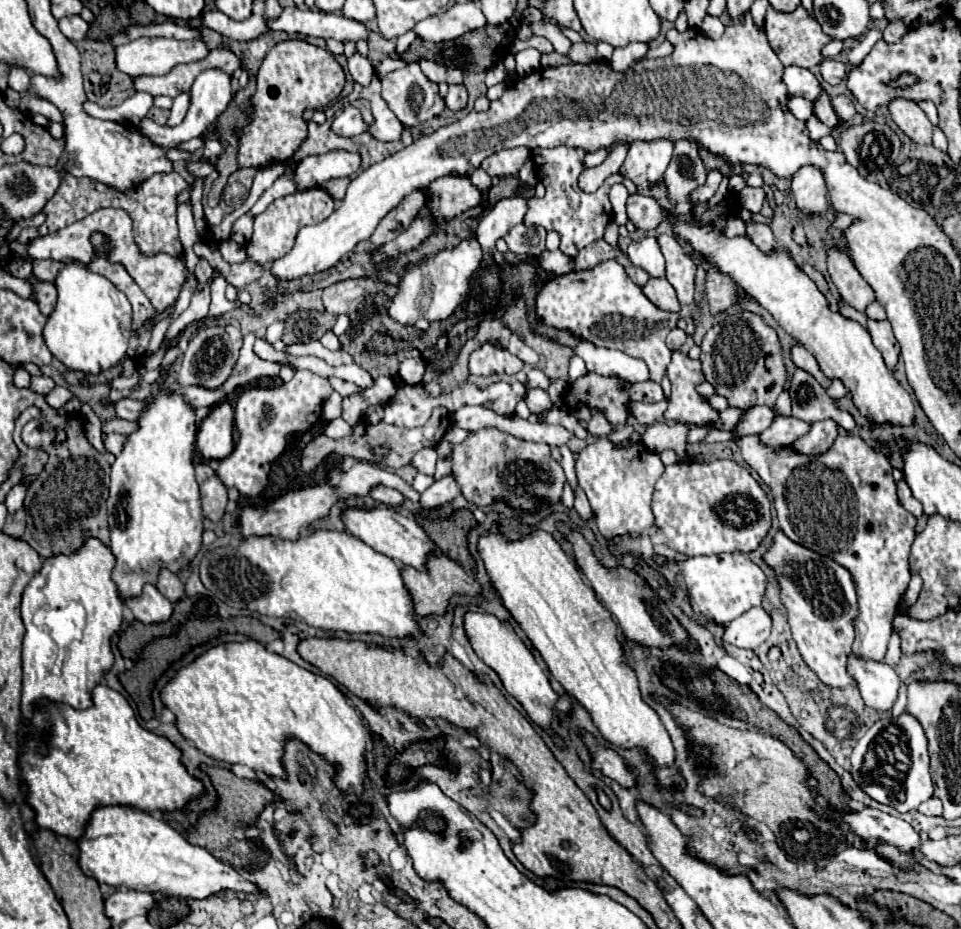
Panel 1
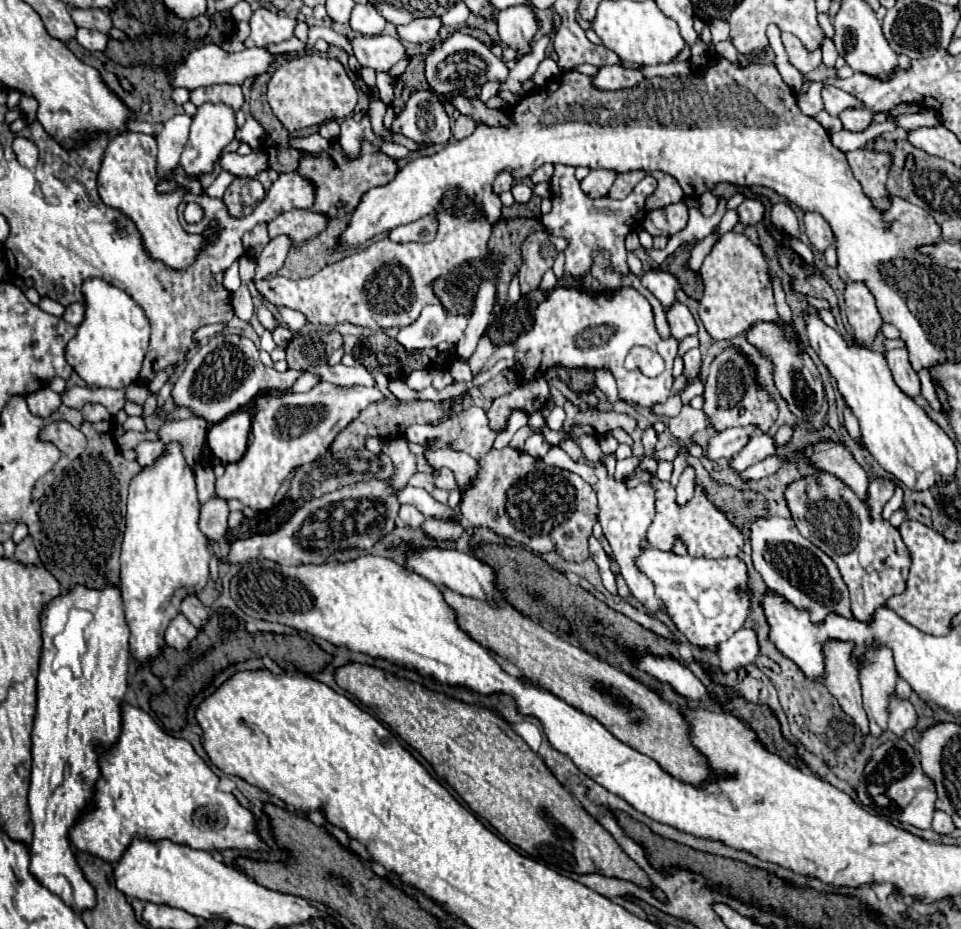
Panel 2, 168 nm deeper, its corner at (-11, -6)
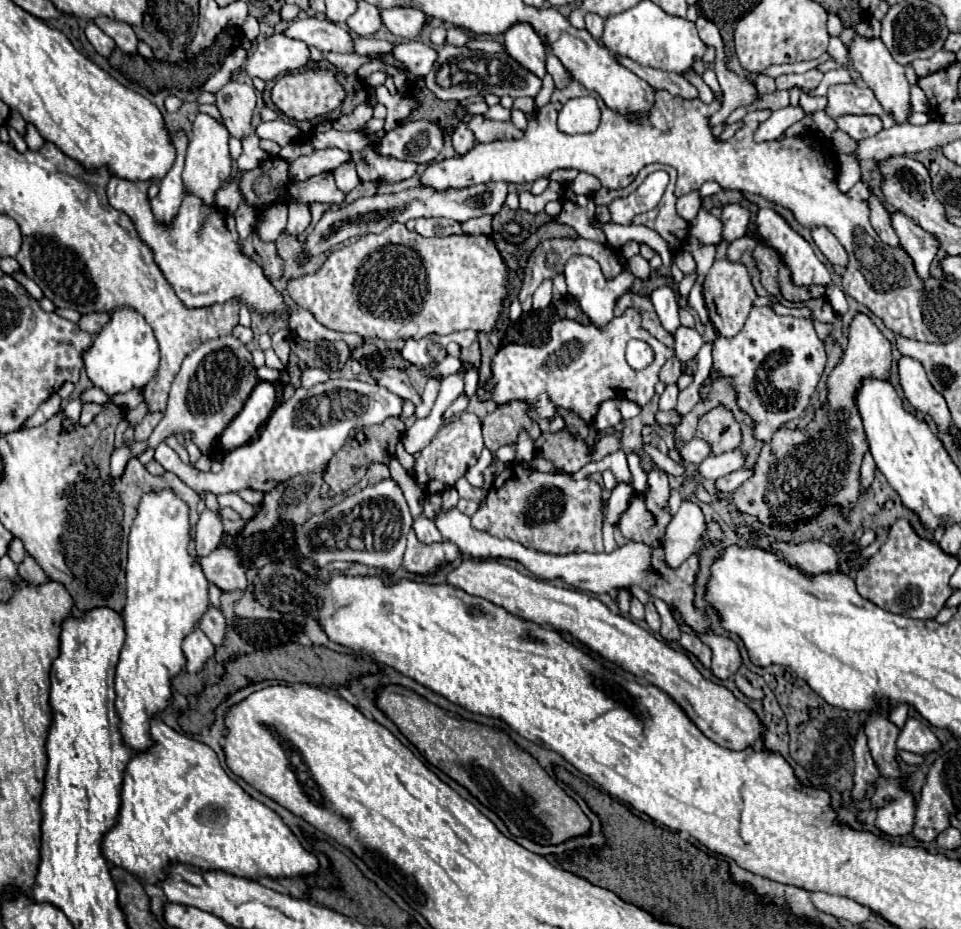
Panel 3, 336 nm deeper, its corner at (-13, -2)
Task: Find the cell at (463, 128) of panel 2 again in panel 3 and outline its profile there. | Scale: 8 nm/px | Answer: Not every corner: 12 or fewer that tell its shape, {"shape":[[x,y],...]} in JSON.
{"shape":[[465,122],[453,132],[455,152],[467,154],[475,140]]}

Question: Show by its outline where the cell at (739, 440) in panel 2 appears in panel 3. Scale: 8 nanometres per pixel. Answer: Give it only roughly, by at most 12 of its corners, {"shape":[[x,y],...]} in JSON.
{"shape":[[693,438],[679,450],[681,466],[699,464],[711,454],[703,440]]}

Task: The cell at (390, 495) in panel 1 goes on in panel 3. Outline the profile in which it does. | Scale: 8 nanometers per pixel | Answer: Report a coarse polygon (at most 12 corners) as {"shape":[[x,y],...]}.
{"shape":[[425,516],[413,522],[423,544],[443,542],[441,532]]}

